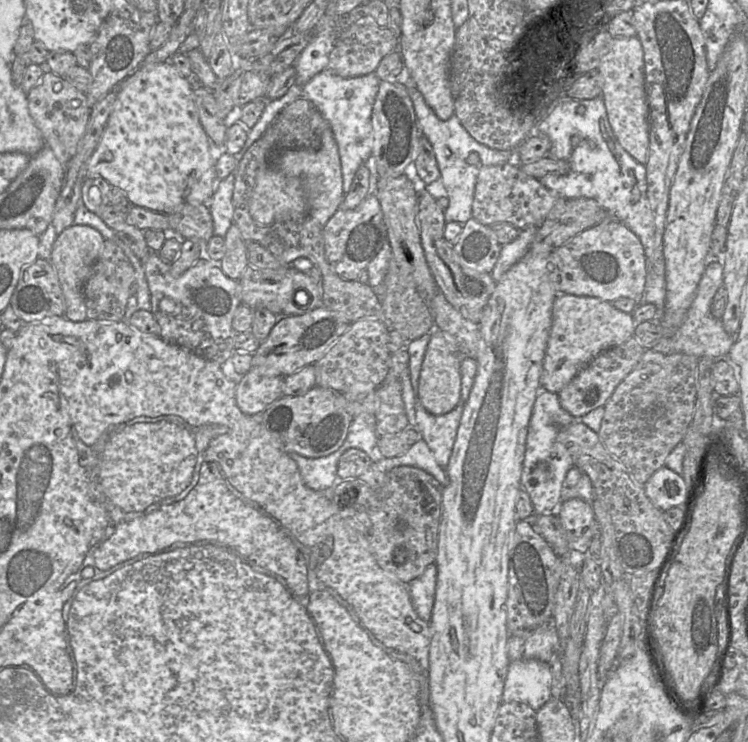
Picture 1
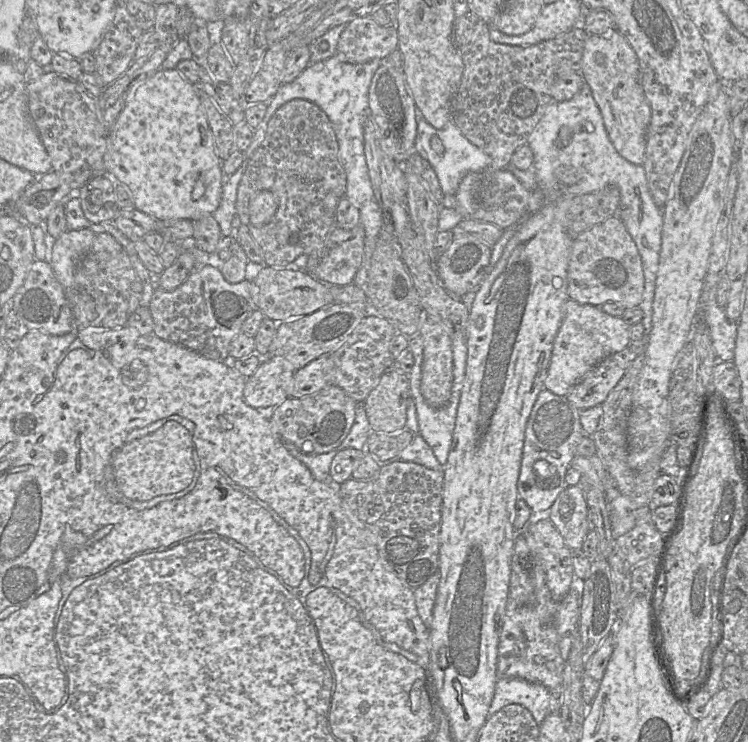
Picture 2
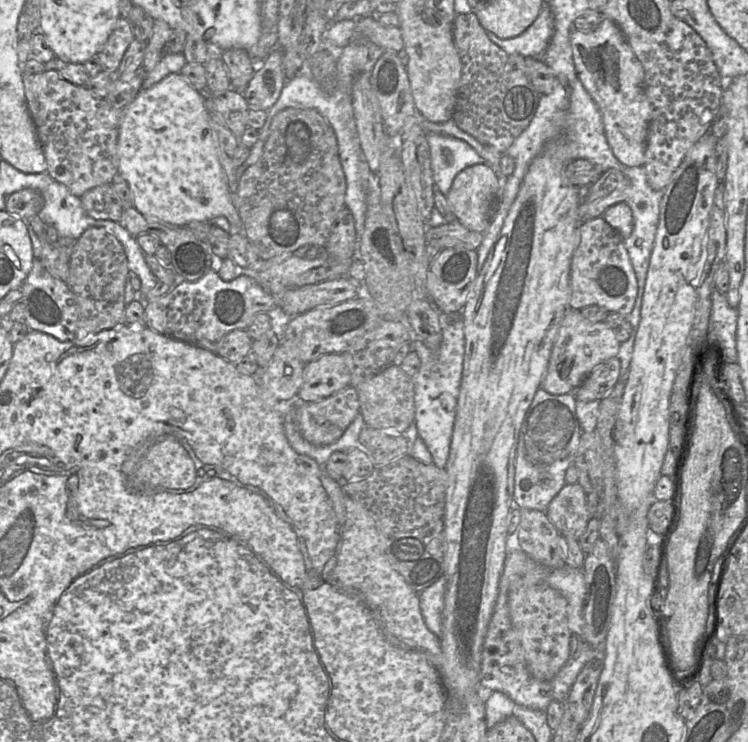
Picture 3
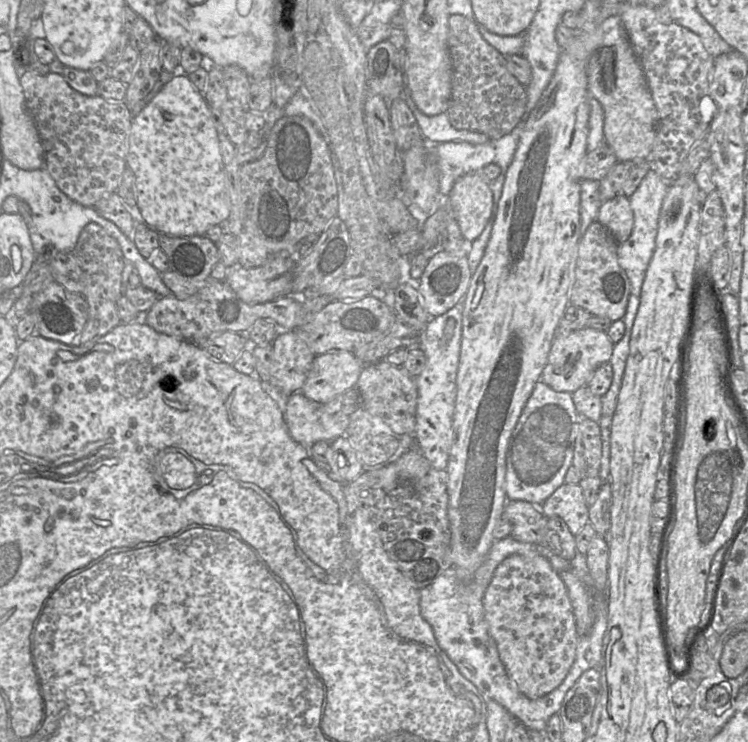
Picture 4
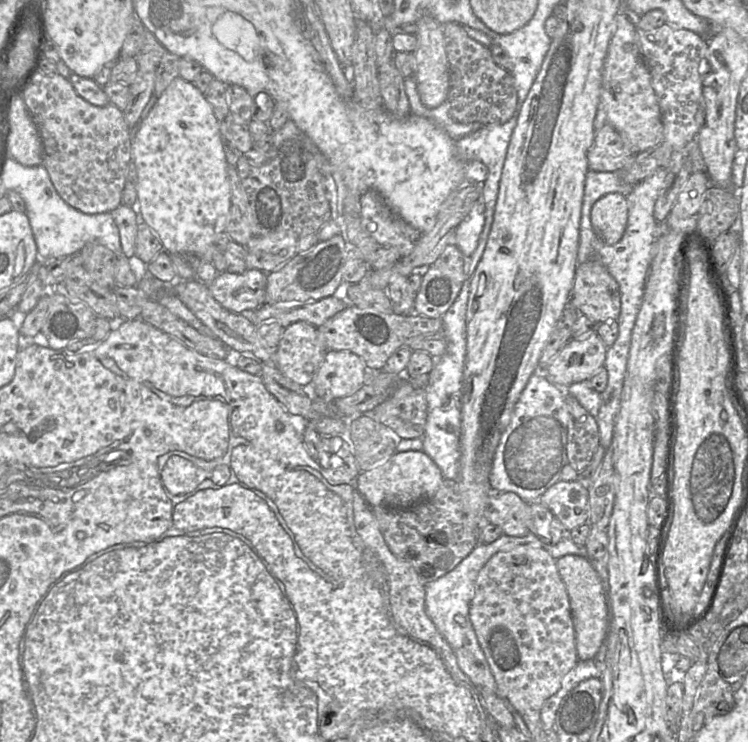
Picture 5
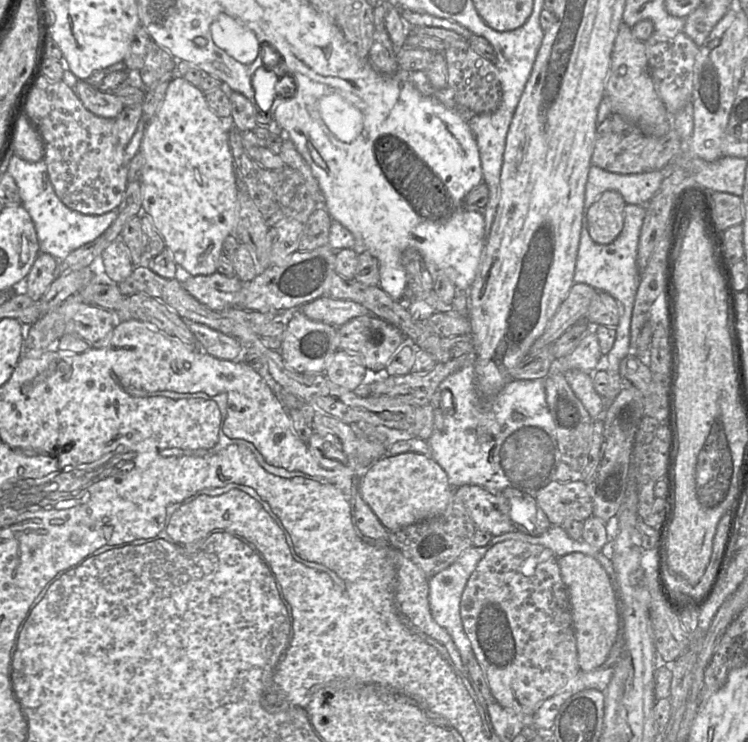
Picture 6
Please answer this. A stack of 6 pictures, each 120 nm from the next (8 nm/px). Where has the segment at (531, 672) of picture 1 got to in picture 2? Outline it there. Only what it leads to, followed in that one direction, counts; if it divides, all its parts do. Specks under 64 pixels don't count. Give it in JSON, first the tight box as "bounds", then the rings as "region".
{"bounds":[488,678,550,725],"region":[[[519,678],[497,680],[488,715],[492,716],[511,704],[525,707],[540,725],[550,713],[549,689],[539,683]]]}

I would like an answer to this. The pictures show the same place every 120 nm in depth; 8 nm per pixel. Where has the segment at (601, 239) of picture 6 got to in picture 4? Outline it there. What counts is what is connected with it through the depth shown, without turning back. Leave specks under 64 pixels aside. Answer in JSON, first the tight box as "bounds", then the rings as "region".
{"bounds":[597,196,634,243],"region":[[[618,196],[603,201],[598,211],[597,221],[610,232],[617,243],[625,242],[634,225],[629,198]]]}

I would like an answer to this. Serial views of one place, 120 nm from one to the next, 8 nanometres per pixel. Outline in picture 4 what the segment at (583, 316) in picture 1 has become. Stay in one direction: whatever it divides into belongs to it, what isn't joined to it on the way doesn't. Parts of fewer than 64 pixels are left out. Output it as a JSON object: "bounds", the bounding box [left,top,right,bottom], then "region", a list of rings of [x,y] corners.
{"bounds":[540,327,614,393],"region":[[[588,327],[573,331],[567,335],[556,335],[540,380],[557,392],[573,393],[587,385],[599,366],[610,361],[613,347],[614,344],[606,332]]]}

